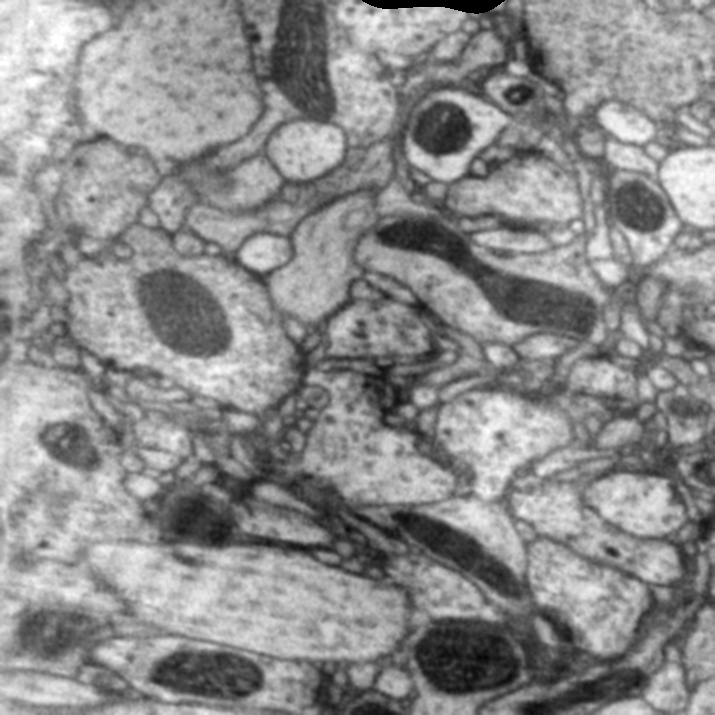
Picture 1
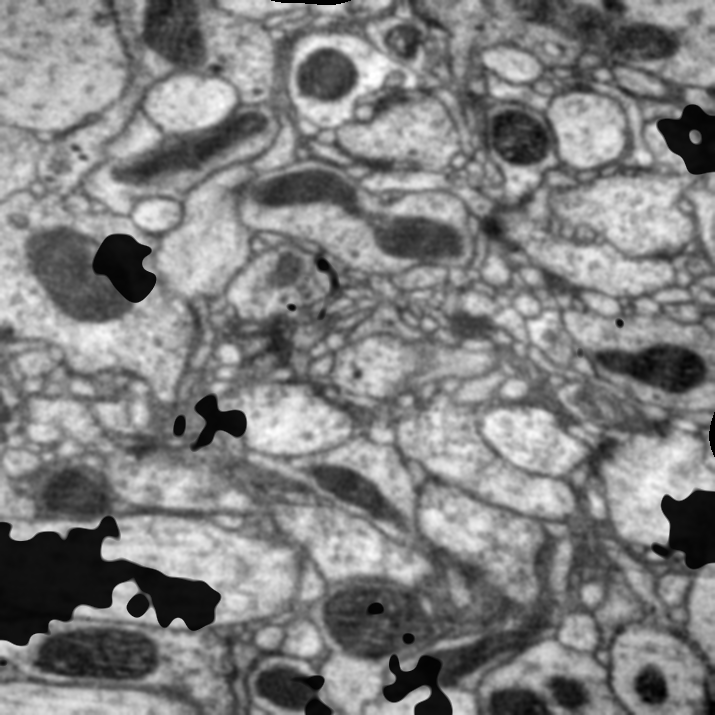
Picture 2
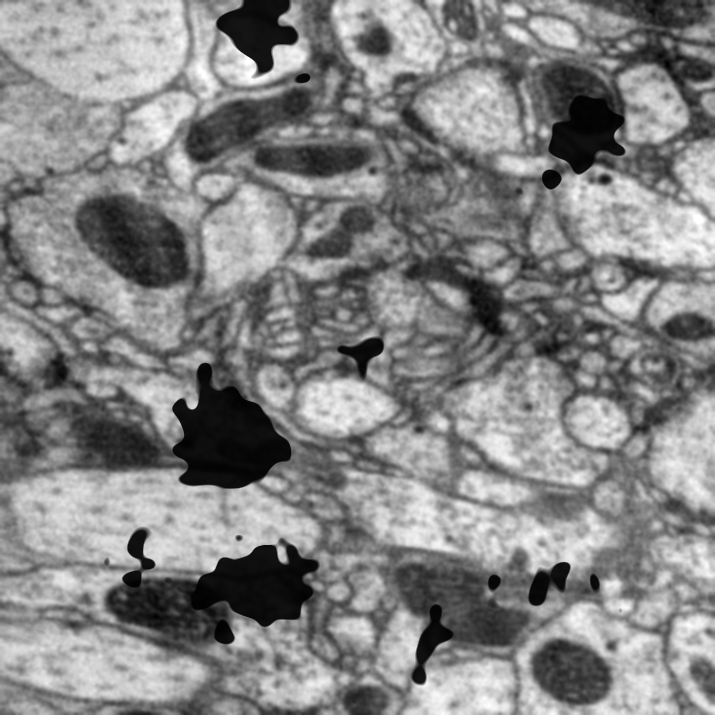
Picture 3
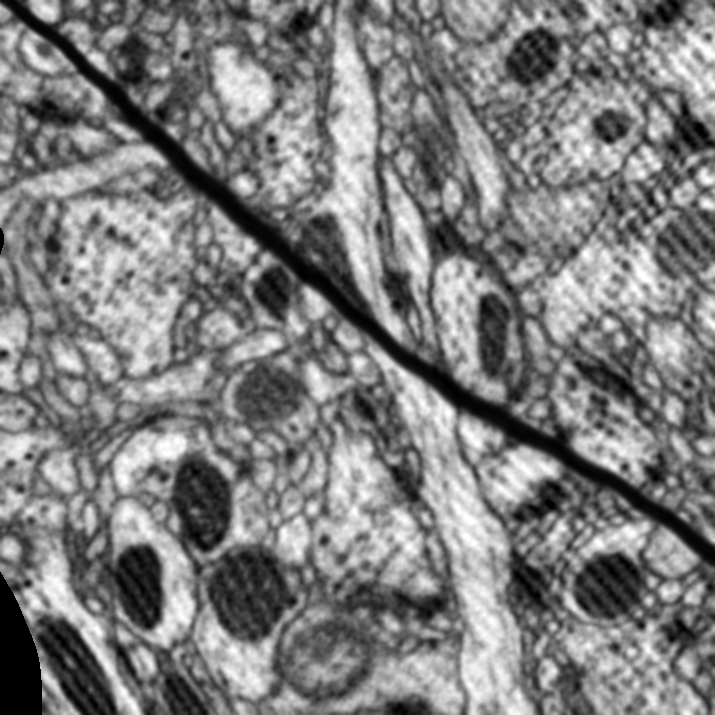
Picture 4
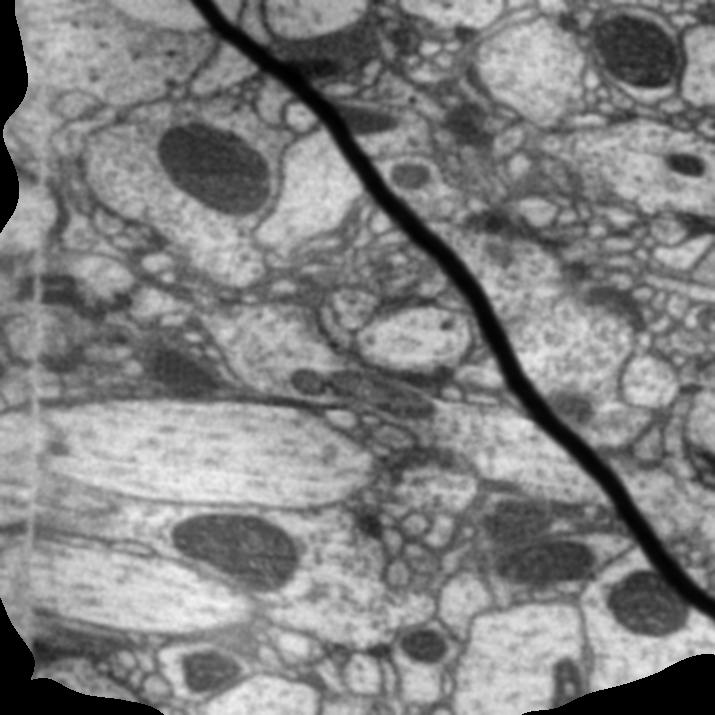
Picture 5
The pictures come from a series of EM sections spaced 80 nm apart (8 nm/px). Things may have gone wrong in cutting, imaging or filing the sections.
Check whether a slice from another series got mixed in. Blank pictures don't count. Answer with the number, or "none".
4

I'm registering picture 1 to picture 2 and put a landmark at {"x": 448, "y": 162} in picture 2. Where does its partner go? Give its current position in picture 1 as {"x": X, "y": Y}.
{"x": 568, "y": 227}

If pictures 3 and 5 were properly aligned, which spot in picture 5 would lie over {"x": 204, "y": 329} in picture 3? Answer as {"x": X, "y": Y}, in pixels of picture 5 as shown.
{"x": 283, "y": 259}

